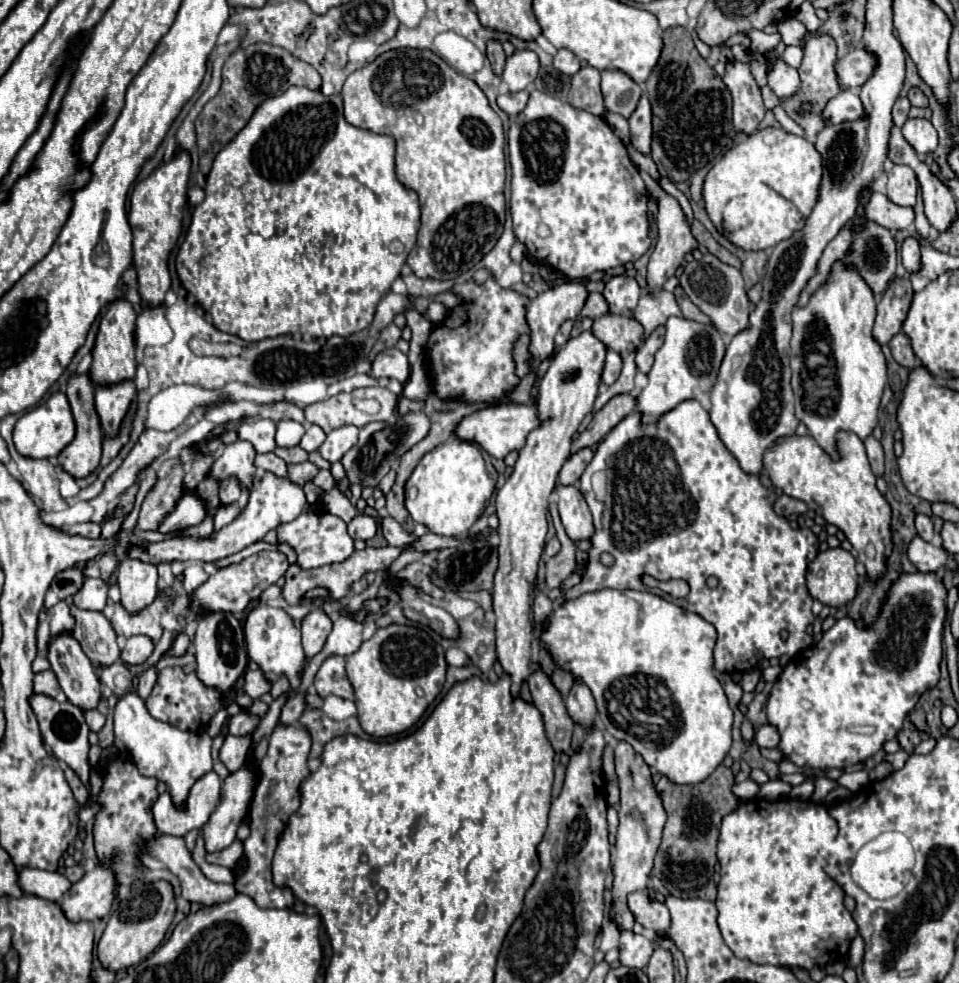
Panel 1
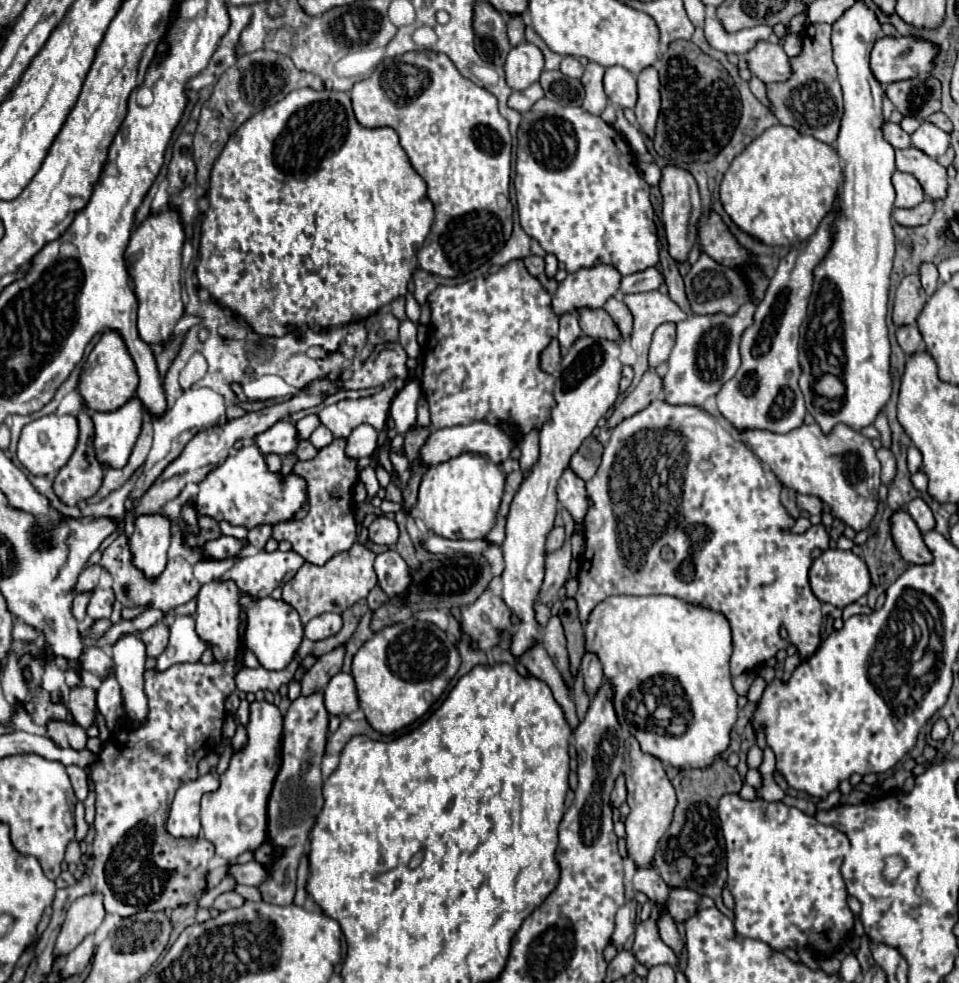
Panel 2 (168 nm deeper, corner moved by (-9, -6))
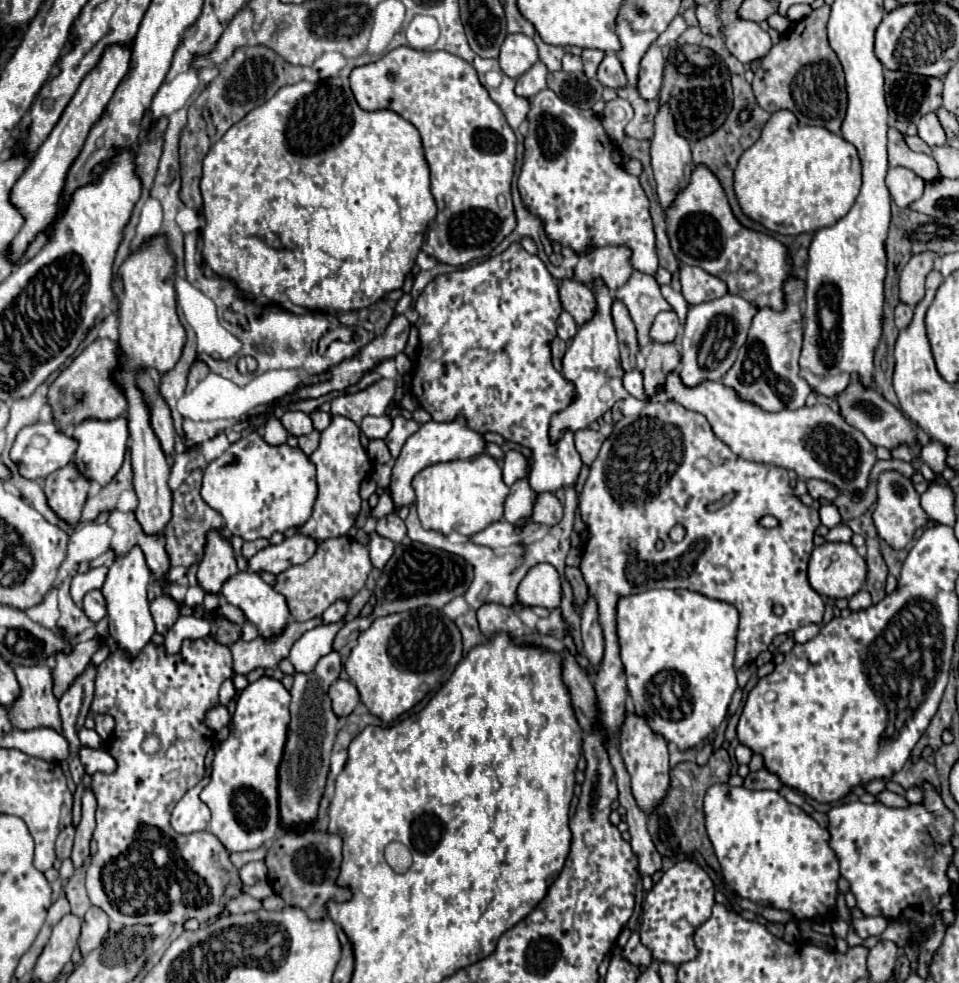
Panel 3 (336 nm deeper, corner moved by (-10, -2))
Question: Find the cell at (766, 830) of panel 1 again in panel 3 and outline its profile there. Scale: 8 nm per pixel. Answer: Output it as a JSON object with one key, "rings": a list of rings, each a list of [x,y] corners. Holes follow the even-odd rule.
{"rings":[[[728,784],[710,786],[704,796],[704,820],[714,852],[722,866],[722,874],[728,886],[742,898],[748,898],[762,906],[772,904],[774,908],[788,910],[794,916],[808,920],[824,916],[832,906],[836,906],[836,880],[840,876],[840,870],[838,860],[828,846],[828,830],[820,828],[818,822],[810,818],[802,808],[788,804],[778,792],[748,790],[744,786],[732,788]]]}

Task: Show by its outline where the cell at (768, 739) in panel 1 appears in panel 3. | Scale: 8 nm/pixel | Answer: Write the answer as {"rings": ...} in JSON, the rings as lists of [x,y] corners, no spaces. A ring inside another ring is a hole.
{"rings":[[[766,768],[758,770],[758,772],[750,772],[746,778],[744,778],[744,788],[750,788],[750,790],[780,790],[782,788],[782,782],[778,780],[776,774],[768,772]]]}

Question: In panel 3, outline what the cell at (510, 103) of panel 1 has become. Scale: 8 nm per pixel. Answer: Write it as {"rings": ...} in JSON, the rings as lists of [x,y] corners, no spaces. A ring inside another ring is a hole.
{"rings":[[[536,62],[528,72],[524,72],[516,82],[516,94],[524,98],[532,98],[540,90],[546,88],[546,66],[542,62]]]}

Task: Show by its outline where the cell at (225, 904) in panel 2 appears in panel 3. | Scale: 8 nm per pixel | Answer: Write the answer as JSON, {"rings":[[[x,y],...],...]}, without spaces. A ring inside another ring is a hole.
{"rings":[[[242,894],[234,900],[230,900],[228,904],[228,912],[230,914],[246,914],[246,912],[252,912],[252,910],[260,910],[262,908],[262,902],[248,896],[248,894]]]}

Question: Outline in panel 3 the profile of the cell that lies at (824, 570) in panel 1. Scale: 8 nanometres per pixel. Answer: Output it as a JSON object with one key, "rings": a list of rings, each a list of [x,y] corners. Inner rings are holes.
{"rings":[[[824,542],[822,546],[814,548],[812,556],[810,556],[810,562],[808,562],[808,580],[810,580],[810,586],[818,592],[818,594],[824,594],[824,596],[830,596],[830,598],[850,598],[854,596],[864,580],[866,580],[866,562],[864,558],[856,552],[856,548],[848,542]]]}

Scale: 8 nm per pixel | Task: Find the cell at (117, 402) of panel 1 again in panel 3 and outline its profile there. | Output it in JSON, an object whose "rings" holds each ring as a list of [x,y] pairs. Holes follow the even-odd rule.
{"rings":[[[120,416],[116,420],[84,420],[82,424],[78,424],[72,430],[68,432],[68,436],[76,438],[76,442],[78,442],[78,450],[72,460],[76,470],[80,470],[80,474],[84,474],[84,478],[88,478],[88,482],[98,482],[100,486],[106,486],[120,470],[124,454],[126,454],[126,440],[128,440],[126,418]]]}

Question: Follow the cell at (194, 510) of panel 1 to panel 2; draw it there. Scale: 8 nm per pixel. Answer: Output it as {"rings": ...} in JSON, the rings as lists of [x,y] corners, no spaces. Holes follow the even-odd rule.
{"rings":[[[243,446],[227,456],[227,460],[211,470],[203,482],[199,482],[199,494],[195,496],[195,506],[199,514],[207,514],[215,520],[227,520],[237,526],[253,528],[263,522],[277,524],[281,520],[291,520],[293,514],[305,502],[305,480],[289,474],[285,482],[281,482],[279,474],[271,474],[267,470],[265,458],[259,448]]]}

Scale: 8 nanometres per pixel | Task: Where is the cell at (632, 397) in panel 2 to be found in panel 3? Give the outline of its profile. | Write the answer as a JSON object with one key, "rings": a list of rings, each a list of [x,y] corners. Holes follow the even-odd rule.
{"rings":[[[654,342],[652,350],[646,358],[646,368],[644,368],[644,388],[646,394],[652,396],[658,390],[658,384],[664,384],[664,378],[668,372],[680,366],[680,352],[676,348],[676,342]]]}

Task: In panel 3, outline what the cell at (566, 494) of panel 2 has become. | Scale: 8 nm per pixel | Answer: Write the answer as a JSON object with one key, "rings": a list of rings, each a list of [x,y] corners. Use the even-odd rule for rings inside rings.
{"rings":[[[514,242],[508,250],[504,250],[502,254],[498,256],[492,256],[476,266],[470,266],[466,270],[456,270],[456,272],[450,272],[450,274],[442,274],[442,276],[436,276],[426,288],[424,292],[420,294],[420,298],[416,300],[414,304],[414,310],[418,312],[418,320],[414,322],[414,326],[418,328],[418,340],[420,340],[420,354],[418,354],[418,360],[414,364],[414,370],[412,370],[412,394],[414,398],[420,402],[420,406],[424,410],[430,412],[432,420],[434,422],[452,422],[456,418],[464,418],[466,420],[466,426],[476,430],[478,434],[484,434],[484,432],[496,432],[500,434],[504,440],[510,440],[510,442],[516,442],[516,444],[522,444],[522,446],[528,446],[532,450],[532,458],[534,458],[534,464],[532,464],[532,472],[528,476],[528,484],[532,490],[536,492],[556,492],[558,488],[568,488],[568,486],[574,486],[576,480],[578,480],[578,474],[580,474],[580,468],[582,468],[582,460],[580,460],[580,454],[574,446],[574,432],[572,430],[564,430],[564,434],[560,436],[558,442],[552,442],[550,440],[550,418],[552,414],[564,410],[564,406],[572,404],[572,398],[576,396],[576,390],[572,386],[572,382],[568,382],[554,366],[552,366],[552,356],[550,356],[550,342],[556,338],[556,318],[560,316],[562,312],[562,304],[558,300],[558,284],[556,280],[552,278],[552,274],[548,272],[548,268],[544,266],[544,262],[538,258],[538,256],[532,256],[528,254],[520,242]]]}

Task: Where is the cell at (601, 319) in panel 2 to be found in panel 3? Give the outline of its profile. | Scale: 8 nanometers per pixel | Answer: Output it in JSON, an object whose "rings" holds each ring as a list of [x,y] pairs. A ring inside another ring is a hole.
{"rings":[[[564,278],[558,282],[558,298],[562,302],[562,308],[572,314],[578,326],[594,316],[594,292],[590,290],[590,286],[578,282],[576,278]]]}

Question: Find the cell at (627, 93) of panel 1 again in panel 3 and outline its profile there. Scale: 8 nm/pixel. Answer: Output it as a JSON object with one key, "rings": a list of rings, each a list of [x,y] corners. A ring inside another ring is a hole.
{"rings":[[[612,52],[604,54],[604,60],[600,62],[598,72],[596,72],[596,80],[608,88],[614,88],[614,90],[626,86],[626,74],[624,74],[616,54],[612,54]]]}

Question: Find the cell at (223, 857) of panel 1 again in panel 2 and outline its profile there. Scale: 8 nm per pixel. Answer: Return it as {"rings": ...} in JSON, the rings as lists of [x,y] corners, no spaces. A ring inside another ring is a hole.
{"rings":[[[251,860],[251,862],[247,862],[247,864],[229,862],[229,864],[227,864],[227,874],[231,874],[237,884],[259,886],[259,884],[265,880],[267,870],[265,870],[257,860]]]}

